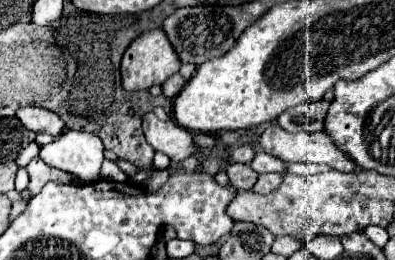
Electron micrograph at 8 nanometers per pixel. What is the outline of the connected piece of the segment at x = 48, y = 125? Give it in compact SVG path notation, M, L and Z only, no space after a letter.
M20 107L16 111L16 117L26 125L26 129L34 133L48 133L48 135L58 135L64 129L64 121L42 107Z

